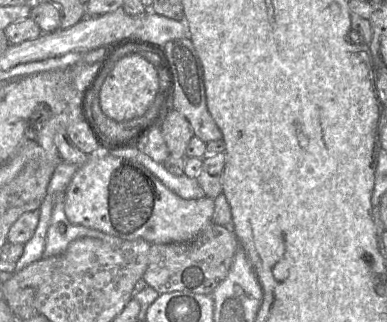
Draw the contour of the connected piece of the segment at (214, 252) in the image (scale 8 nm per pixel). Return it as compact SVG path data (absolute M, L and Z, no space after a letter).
M209 223L188 242L151 244L142 280L160 295L173 292L211 295L227 277L238 246L234 232L224 226Z

